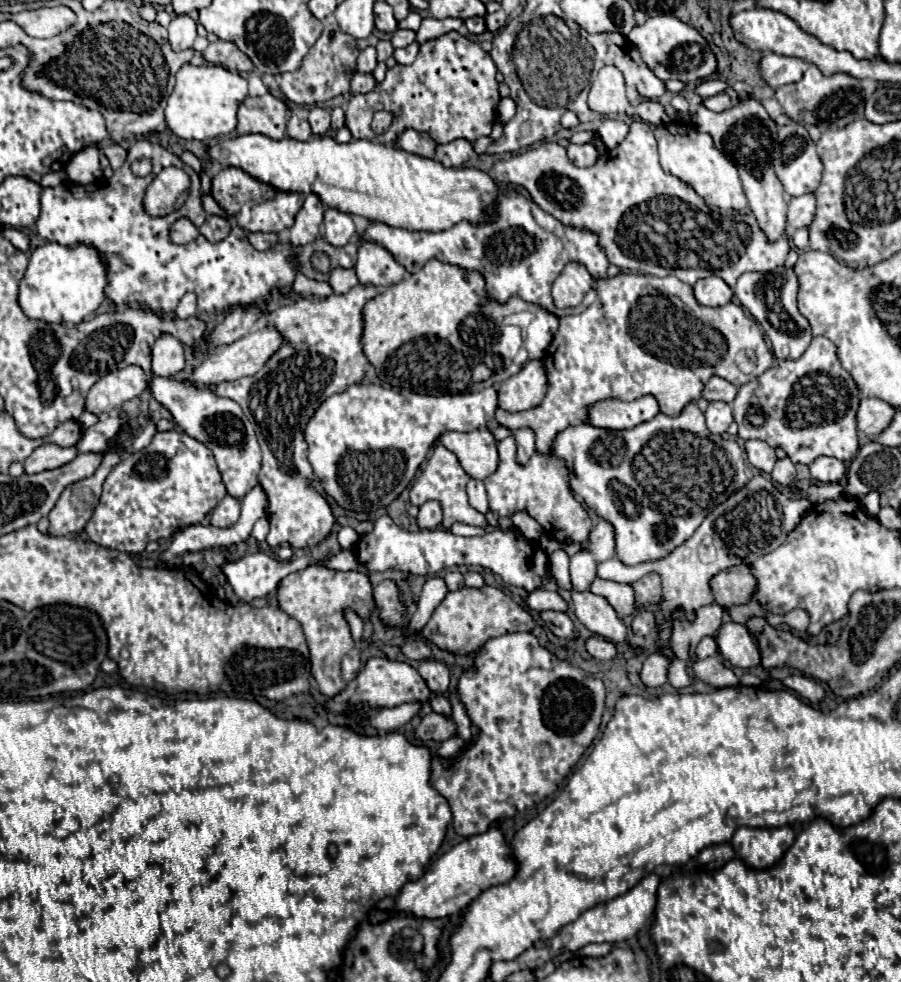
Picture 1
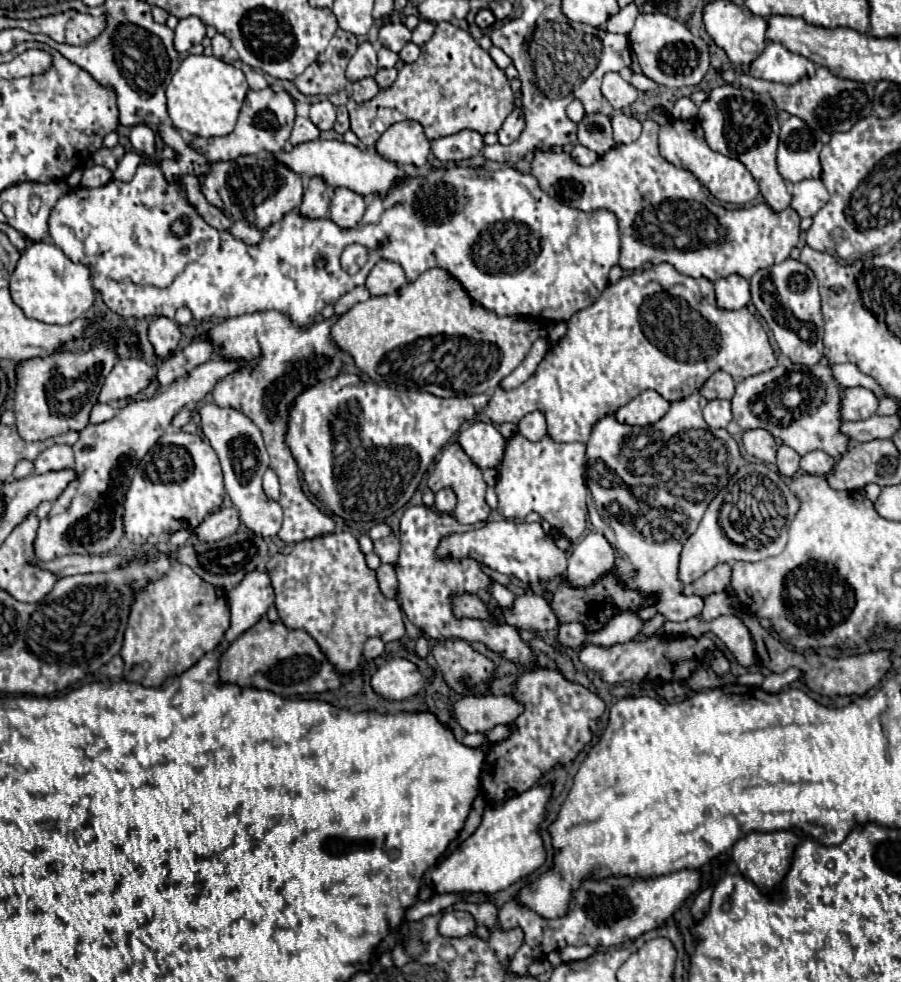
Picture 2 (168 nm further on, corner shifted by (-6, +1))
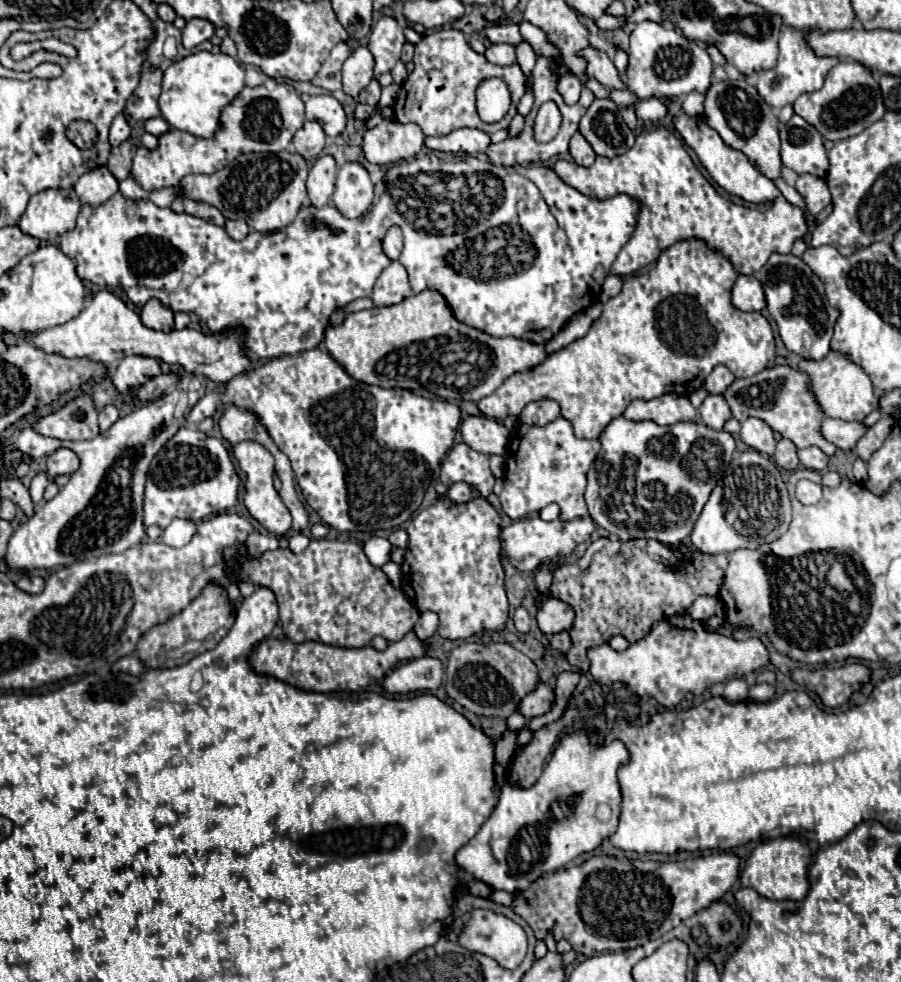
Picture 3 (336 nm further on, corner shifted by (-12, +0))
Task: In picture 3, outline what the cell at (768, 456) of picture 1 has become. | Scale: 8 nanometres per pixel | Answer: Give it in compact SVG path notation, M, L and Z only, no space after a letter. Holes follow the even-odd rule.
M748 418L746 422L742 422L740 438L744 444L748 444L750 448L754 448L762 454L772 456L776 450L776 440L774 440L772 428L758 418Z

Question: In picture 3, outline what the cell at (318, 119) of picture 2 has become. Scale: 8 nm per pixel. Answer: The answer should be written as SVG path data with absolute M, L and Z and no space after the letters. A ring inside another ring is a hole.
M332 94L310 96L306 100L306 118L320 122L320 126L324 128L324 132L328 136L342 134L342 130L346 126L344 108Z

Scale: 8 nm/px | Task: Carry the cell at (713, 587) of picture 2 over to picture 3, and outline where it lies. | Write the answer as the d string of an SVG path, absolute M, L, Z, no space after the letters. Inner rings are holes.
M614 536L590 542L582 558L556 568L550 588L552 596L570 604L576 614L570 630L574 646L566 654L568 662L580 672L588 672L588 648L600 646L616 634L622 634L628 642L640 640L654 622L684 612L698 596L718 596L726 566L726 556L696 556L688 544L682 544L680 550L670 550L656 540L630 540L624 544ZM590 628L596 628L596 632L590 632Z

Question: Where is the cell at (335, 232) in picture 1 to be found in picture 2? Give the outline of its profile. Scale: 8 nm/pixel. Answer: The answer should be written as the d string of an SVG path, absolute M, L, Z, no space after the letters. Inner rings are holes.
M336 187L330 201L330 219L340 227L356 227L364 215L366 203L360 193L346 187Z

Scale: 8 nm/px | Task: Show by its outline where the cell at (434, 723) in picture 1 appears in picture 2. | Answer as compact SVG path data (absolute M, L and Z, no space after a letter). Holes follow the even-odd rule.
M512 695L464 697L454 705L458 723L468 731L490 731L496 725L508 725L522 713L522 703Z

